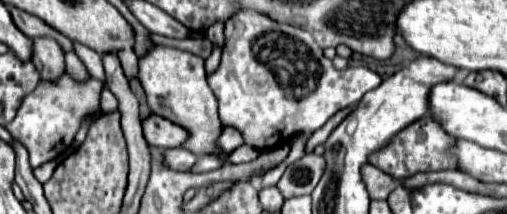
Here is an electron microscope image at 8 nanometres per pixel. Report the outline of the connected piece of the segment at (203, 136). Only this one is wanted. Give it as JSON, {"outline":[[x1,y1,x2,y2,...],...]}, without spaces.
{"outline":[[154,46,144,58,138,60,138,66,140,66,140,84,144,86,150,110,170,122,176,122,188,132,188,138,182,144,182,148,190,150,194,156,214,154,226,162,228,154,224,154,216,144,224,126,218,118,216,98,206,82,204,60,178,48]]}

